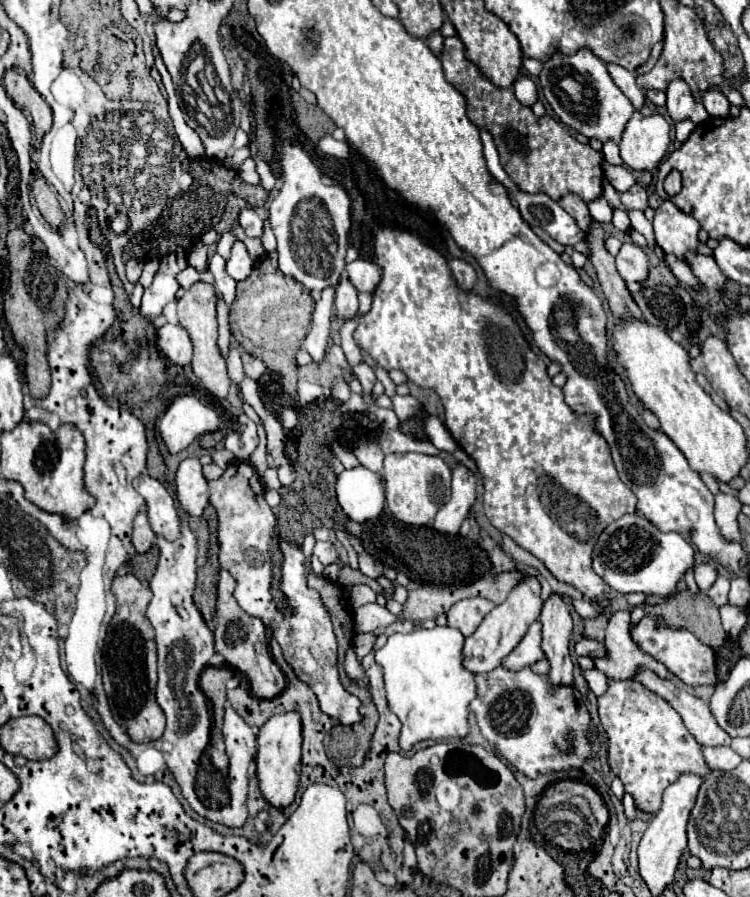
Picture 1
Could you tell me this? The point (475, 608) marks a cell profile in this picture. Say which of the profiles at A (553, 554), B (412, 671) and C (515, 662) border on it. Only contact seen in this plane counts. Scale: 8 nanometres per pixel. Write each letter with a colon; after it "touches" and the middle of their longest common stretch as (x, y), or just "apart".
A: apart
B: touches (457, 629)
C: apart

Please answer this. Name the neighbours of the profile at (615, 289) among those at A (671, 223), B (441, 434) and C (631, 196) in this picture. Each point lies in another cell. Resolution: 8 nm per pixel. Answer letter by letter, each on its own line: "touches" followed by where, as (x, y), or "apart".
A: apart
B: apart
C: apart

